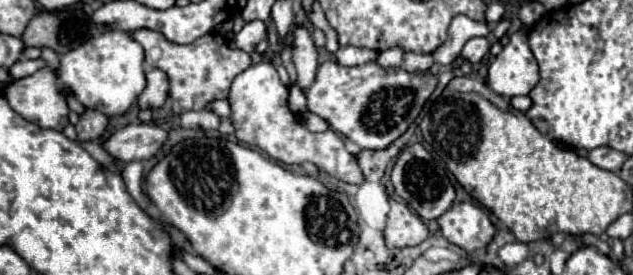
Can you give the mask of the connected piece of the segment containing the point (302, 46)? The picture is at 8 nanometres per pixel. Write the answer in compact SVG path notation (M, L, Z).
M296 29L294 31L294 43L292 43L292 59L298 71L296 85L302 91L308 91L316 79L316 69L318 69L318 51L316 45L306 29Z

